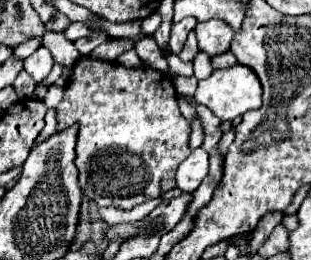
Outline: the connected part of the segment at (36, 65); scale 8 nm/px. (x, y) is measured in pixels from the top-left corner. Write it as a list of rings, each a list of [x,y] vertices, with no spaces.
[[[38,47],[30,57],[24,59],[24,69],[38,83],[44,81],[44,77],[50,73],[52,65],[54,65],[54,59],[52,59],[52,55],[50,55],[50,51],[46,47]]]

